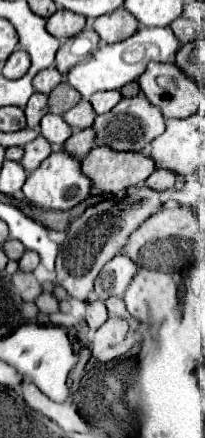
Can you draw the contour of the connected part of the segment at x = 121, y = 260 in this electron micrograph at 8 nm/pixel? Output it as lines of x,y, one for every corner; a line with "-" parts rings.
124,254
112,258
98,274
96,280
96,294
98,298
104,302
110,296
118,296
122,298
130,280
136,274
136,264
132,264
132,260
128,260

